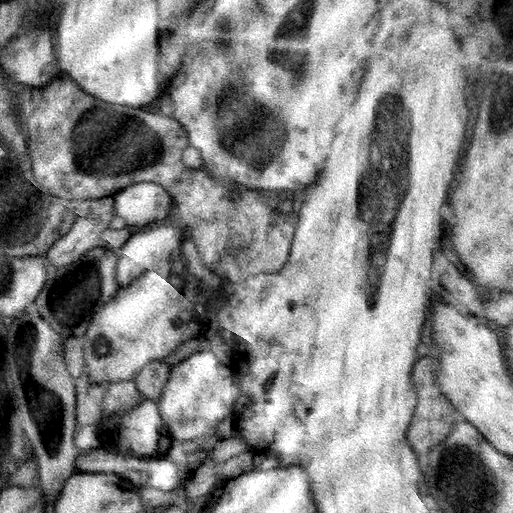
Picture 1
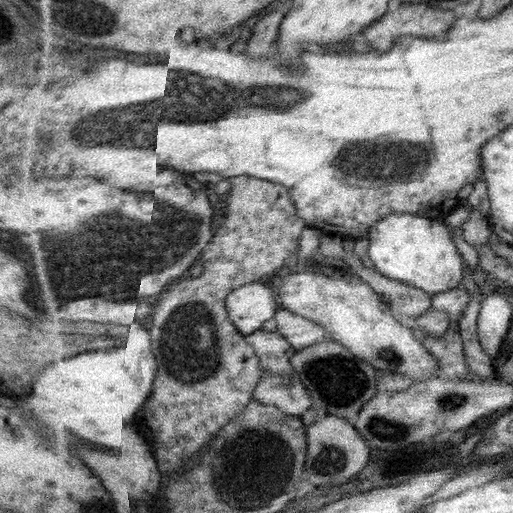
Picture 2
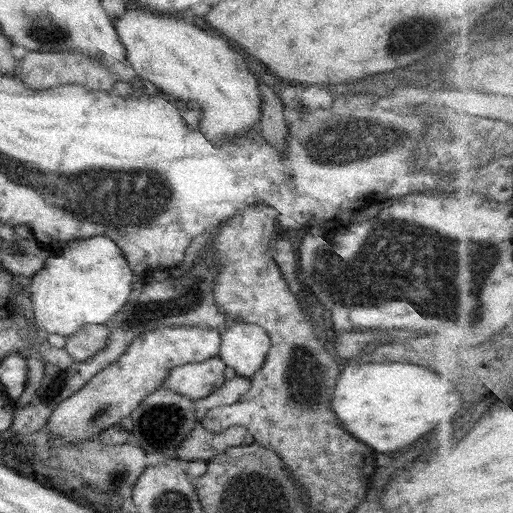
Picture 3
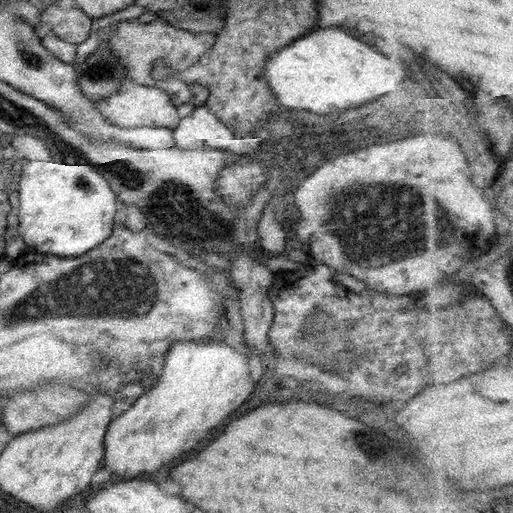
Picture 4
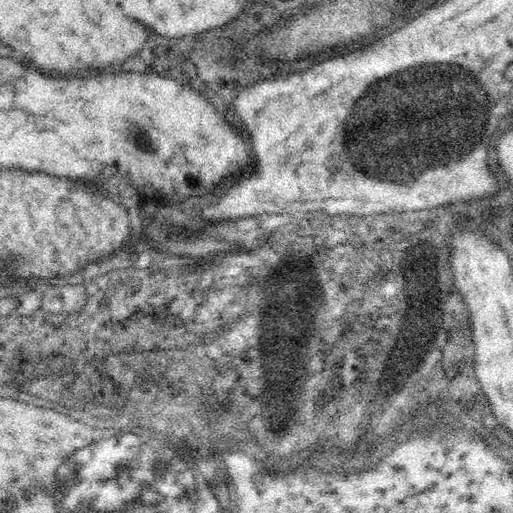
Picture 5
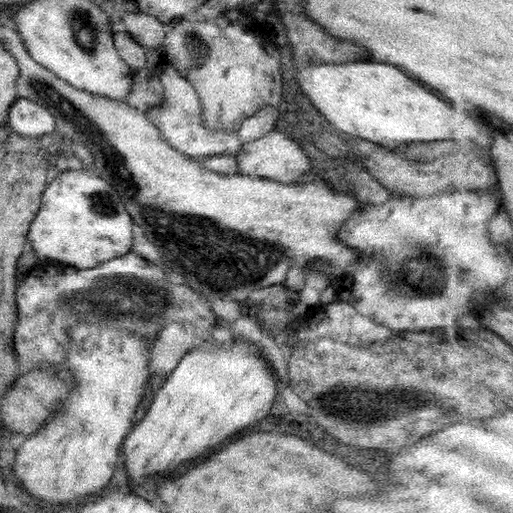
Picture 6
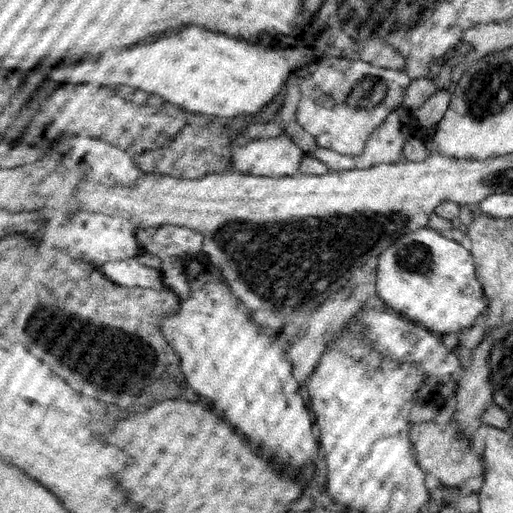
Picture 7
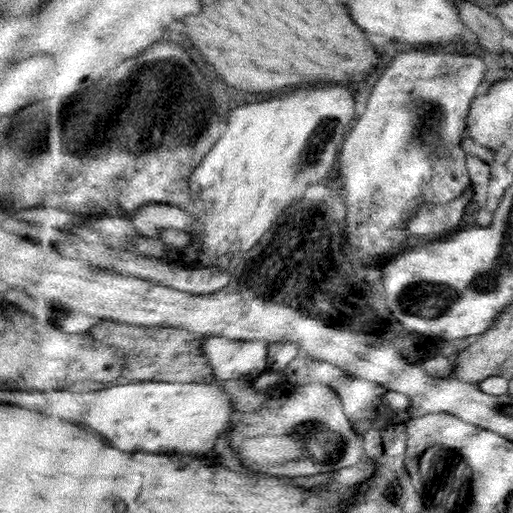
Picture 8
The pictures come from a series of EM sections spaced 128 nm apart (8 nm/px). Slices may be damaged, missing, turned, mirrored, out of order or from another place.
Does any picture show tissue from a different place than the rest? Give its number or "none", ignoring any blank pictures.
5

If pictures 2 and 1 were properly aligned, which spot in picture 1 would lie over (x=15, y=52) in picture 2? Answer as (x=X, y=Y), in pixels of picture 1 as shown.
(x=486, y=30)

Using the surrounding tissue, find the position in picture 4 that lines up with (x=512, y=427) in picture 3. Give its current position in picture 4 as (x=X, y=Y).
(x=461, y=44)

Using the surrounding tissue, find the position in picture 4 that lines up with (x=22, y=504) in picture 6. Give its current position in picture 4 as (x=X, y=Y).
(x=9, y=494)

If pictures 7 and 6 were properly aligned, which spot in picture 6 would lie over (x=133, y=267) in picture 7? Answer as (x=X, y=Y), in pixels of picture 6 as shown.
(x=351, y=314)

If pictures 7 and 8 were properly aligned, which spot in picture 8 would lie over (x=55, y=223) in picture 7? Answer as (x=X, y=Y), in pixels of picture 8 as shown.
(x=48, y=227)

